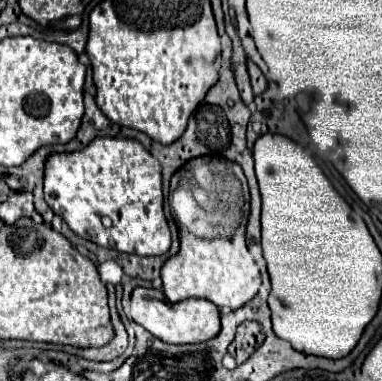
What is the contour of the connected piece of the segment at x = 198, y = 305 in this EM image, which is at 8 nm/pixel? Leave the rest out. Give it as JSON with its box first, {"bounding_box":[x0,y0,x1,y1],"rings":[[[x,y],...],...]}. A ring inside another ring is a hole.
{"bounding_box":[131,287,221,343],"rings":[[[135,287],[131,293],[131,317],[135,323],[139,323],[165,343],[201,343],[215,337],[221,329],[219,309],[211,301],[191,297],[179,303],[171,303],[165,299],[161,289]]]}

